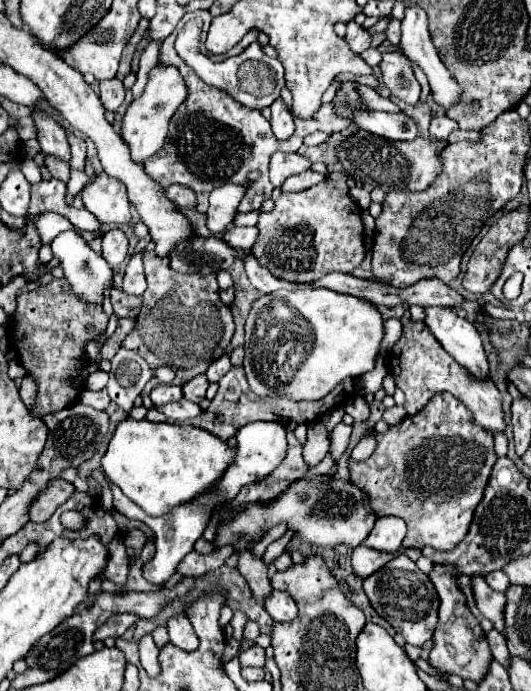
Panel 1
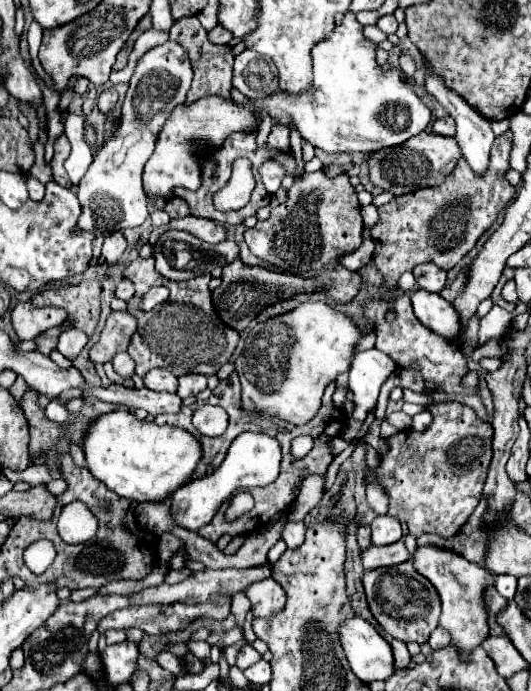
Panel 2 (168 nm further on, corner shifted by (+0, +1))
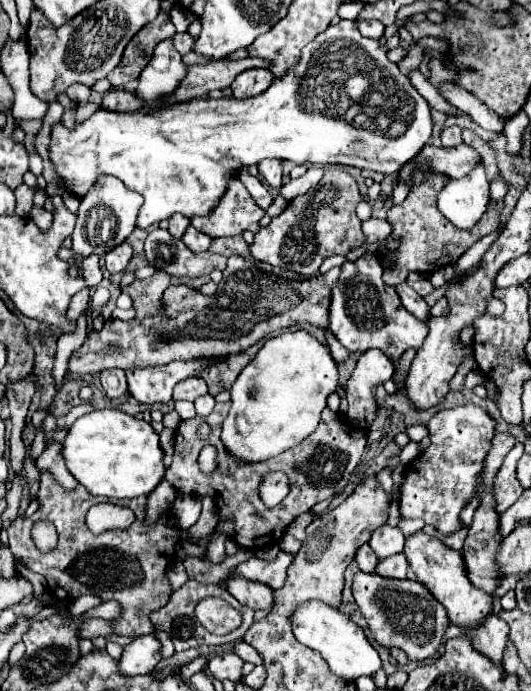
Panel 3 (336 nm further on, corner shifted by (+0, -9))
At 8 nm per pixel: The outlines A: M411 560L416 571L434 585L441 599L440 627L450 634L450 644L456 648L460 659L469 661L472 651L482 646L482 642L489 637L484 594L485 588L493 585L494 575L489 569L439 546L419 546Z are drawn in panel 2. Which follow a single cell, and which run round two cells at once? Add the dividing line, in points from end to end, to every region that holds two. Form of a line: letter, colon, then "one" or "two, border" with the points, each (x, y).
A: one

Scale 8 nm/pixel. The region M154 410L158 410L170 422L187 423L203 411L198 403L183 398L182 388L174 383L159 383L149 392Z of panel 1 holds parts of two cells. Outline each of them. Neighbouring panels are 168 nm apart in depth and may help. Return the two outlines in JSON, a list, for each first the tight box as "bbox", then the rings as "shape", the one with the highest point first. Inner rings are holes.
[{"bbox":[149,383,183,406],"shape":[[[159,383],[158,386],[149,392],[149,397],[153,404],[160,406],[169,402],[178,402],[178,400],[182,399],[183,392],[182,388],[174,385],[174,383]]]},{"bbox":[150,397,203,423],"shape":[[[182,397],[178,402],[169,402],[160,406],[152,403],[150,408],[164,414],[170,422],[187,423],[190,419],[199,416],[203,411],[198,405],[198,403],[190,402],[190,400]]]}]

